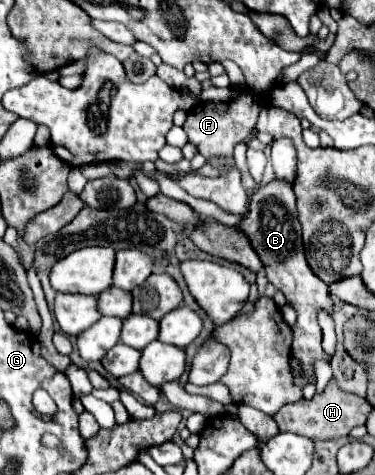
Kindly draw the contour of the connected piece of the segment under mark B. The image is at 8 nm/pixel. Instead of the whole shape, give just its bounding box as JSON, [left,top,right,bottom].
[236,171,334,377]

